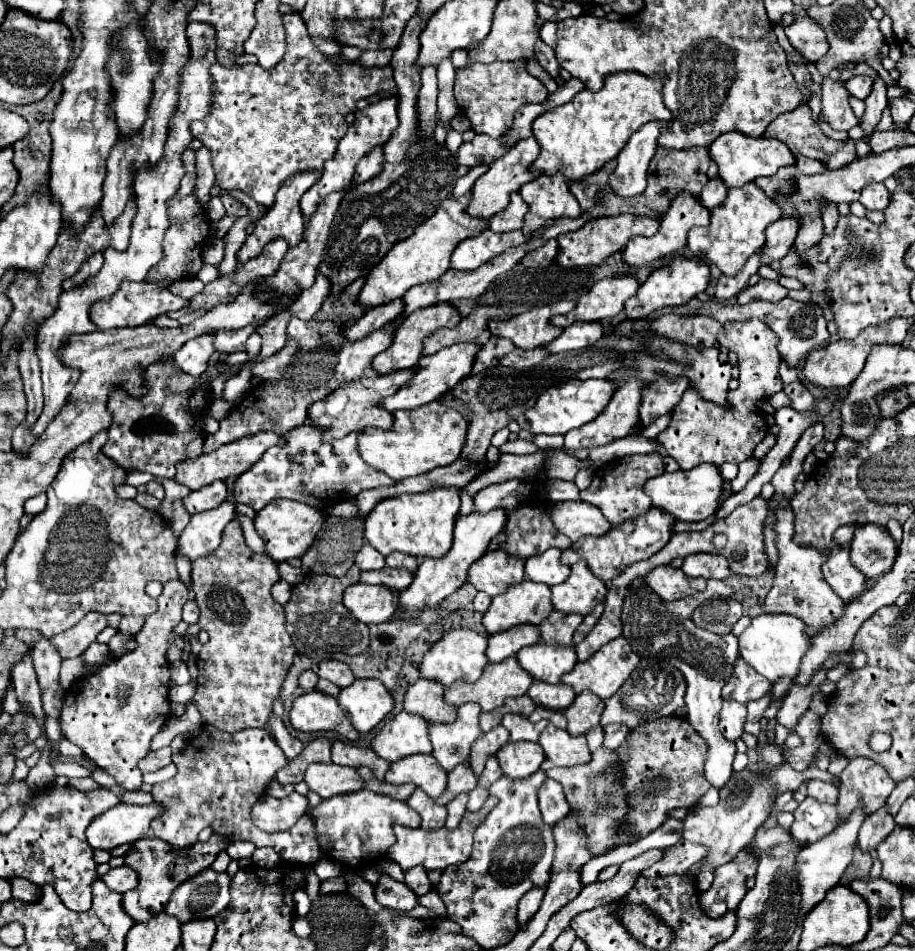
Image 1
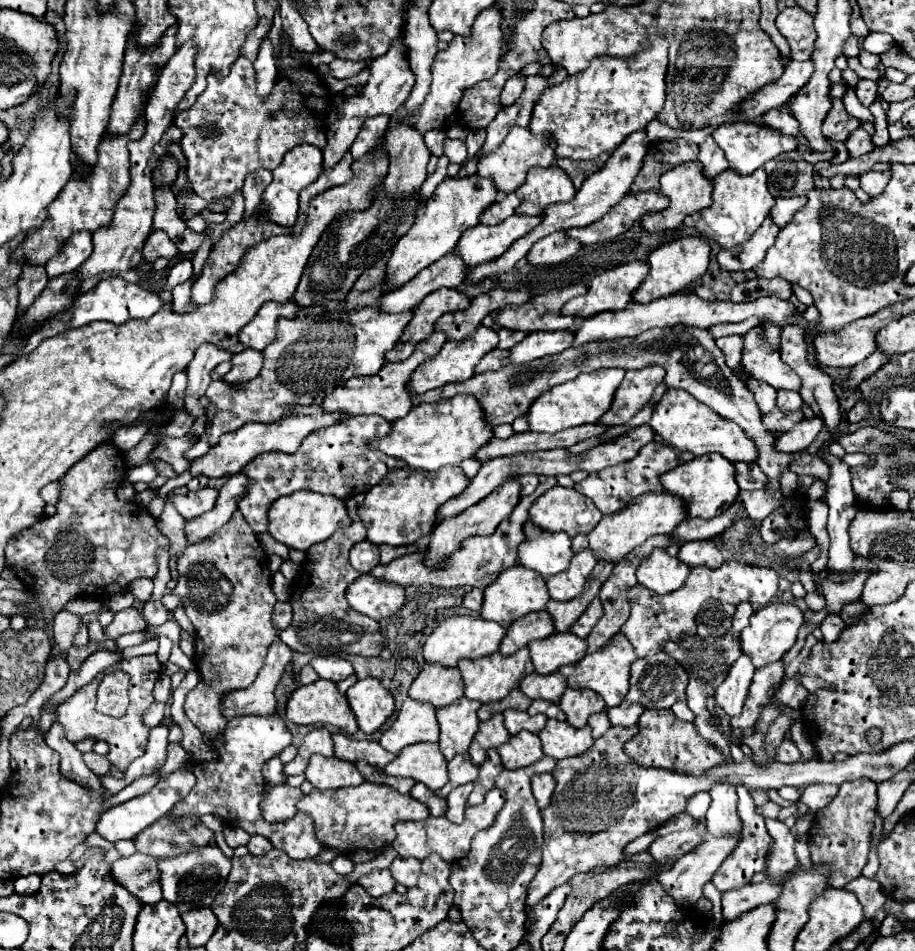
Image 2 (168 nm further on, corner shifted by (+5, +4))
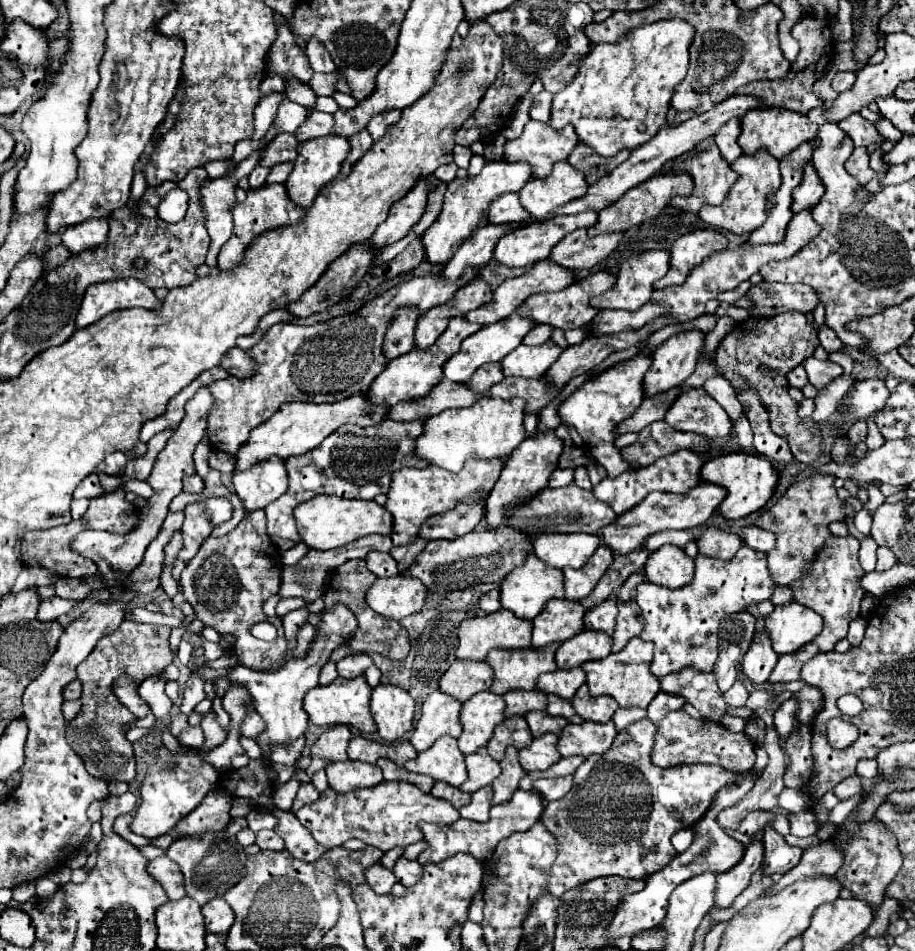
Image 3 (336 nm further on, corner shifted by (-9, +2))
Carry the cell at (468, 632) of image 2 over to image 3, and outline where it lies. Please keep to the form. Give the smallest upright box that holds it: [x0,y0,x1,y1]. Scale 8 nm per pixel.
[456,609,532,661]

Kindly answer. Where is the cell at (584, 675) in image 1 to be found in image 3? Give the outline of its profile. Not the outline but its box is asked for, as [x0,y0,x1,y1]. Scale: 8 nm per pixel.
[582,637,660,709]

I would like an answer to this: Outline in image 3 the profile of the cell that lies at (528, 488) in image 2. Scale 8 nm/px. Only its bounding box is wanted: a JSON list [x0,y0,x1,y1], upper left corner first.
[550,469,574,487]

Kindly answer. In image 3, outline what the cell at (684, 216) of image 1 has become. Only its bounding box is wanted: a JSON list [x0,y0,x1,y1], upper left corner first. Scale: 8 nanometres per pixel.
[670,137,736,213]

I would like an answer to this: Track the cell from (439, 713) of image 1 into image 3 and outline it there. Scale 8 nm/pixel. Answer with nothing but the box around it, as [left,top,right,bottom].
[438,661,492,701]

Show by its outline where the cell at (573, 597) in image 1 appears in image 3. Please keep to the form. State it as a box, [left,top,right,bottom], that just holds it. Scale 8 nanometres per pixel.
[564,545,612,601]

